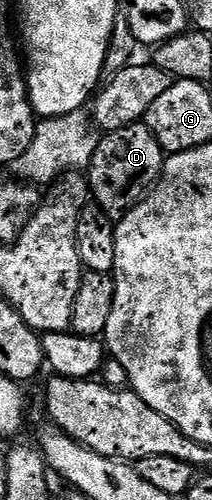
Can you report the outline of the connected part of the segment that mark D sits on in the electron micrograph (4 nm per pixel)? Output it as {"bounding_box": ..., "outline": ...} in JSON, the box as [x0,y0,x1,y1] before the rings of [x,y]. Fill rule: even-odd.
{"bounding_box":[88,123,167,219],"outline":[[[145,123],[120,127],[99,140],[88,166],[88,184],[93,200],[110,217],[118,219],[137,207],[154,188],[167,154]]]}

